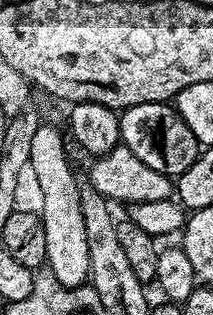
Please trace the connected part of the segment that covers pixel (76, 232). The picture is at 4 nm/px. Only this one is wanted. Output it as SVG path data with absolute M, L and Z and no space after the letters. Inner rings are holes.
M42 124L30 144L30 158L44 195L41 218L46 233L47 269L52 269L49 270L51 277L64 286L83 286L89 281L90 253L81 208L80 185L77 173L72 172L66 144L59 130Z

